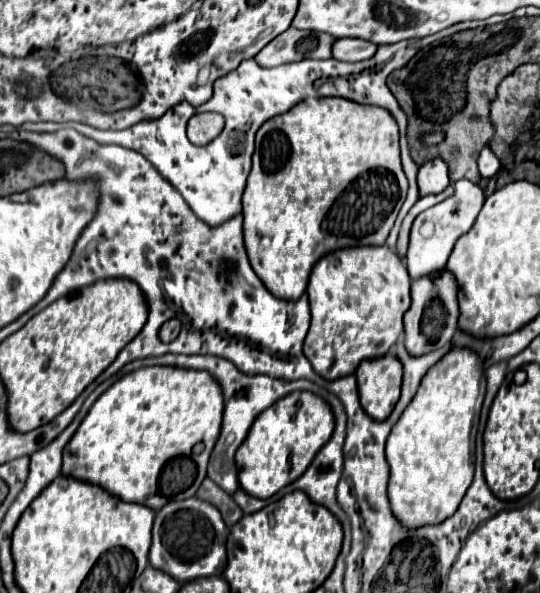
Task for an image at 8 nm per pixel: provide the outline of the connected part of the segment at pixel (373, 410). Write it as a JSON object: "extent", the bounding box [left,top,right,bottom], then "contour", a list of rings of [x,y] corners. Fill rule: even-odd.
{"extent":[355,355,403,421],"contour":[[[385,355],[375,361],[363,361],[355,371],[359,387],[359,403],[363,411],[375,419],[385,421],[401,393],[403,367],[395,355]]]}

